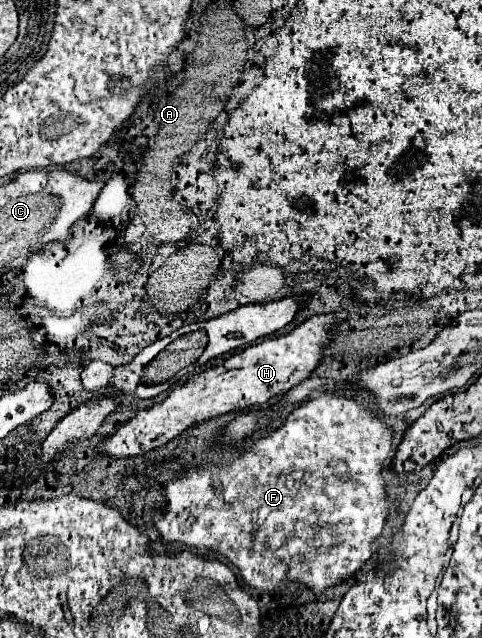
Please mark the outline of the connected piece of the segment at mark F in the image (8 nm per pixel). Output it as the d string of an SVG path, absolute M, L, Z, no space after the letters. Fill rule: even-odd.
M323 394L319 398L307 400L305 404L297 406L279 430L275 430L263 440L257 440L255 446L245 456L235 460L231 466L211 468L211 470L189 468L189 472L181 472L179 478L169 482L165 488L165 504L161 508L161 514L155 516L155 526L161 532L163 542L167 544L179 542L199 554L205 554L205 550L221 554L223 558L227 558L231 564L235 564L241 570L241 576L249 586L255 586L259 590L277 590L283 586L283 582L291 580L291 582L305 584L319 596L327 586L333 586L341 582L343 578L351 576L373 556L371 542L373 538L381 536L381 530L383 530L383 524L389 512L387 502L385 502L385 480L381 478L381 468L385 466L385 458L389 456L391 438L393 438L393 432L377 416L373 416L365 404L355 402L351 398L335 396L335 394Z

